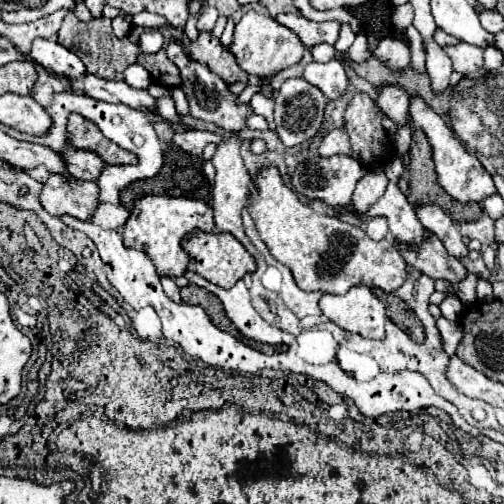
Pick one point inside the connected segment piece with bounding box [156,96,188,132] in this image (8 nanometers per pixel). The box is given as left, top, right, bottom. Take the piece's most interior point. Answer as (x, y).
(166, 109)

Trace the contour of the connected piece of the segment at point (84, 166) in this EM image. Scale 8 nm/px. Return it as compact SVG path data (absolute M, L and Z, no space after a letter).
M68 148L62 154L68 174L80 180L96 180L108 164L92 150L78 150L78 148Z

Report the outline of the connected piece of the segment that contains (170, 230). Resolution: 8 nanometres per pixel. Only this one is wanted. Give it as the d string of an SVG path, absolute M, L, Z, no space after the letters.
M142 196L136 200L134 210L124 226L124 244L128 248L136 248L136 250L142 250L144 254L148 254L160 276L178 278L186 272L186 268L190 264L190 258L182 250L180 240L196 228L202 232L212 232L212 228L214 228L212 208L206 202L192 200L192 198Z

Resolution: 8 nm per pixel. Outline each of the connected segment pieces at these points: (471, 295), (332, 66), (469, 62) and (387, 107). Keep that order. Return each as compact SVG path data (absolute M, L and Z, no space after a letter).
M468 274L466 280L462 280L458 286L456 286L456 292L460 294L460 298L470 304L470 302L476 302L476 276L474 274Z
M332 60L326 64L310 62L304 70L304 78L310 84L314 84L316 88L320 88L328 100L342 98L346 94L346 86L350 82L346 76L344 64L340 60Z
M460 42L456 46L446 46L444 52L450 56L450 60L454 64L454 70L464 74L464 76L482 68L484 58L482 58L482 48L478 48L478 46Z
M384 86L378 96L378 108L396 122L398 128L406 126L410 122L408 106L410 106L410 96L398 88L398 86Z

